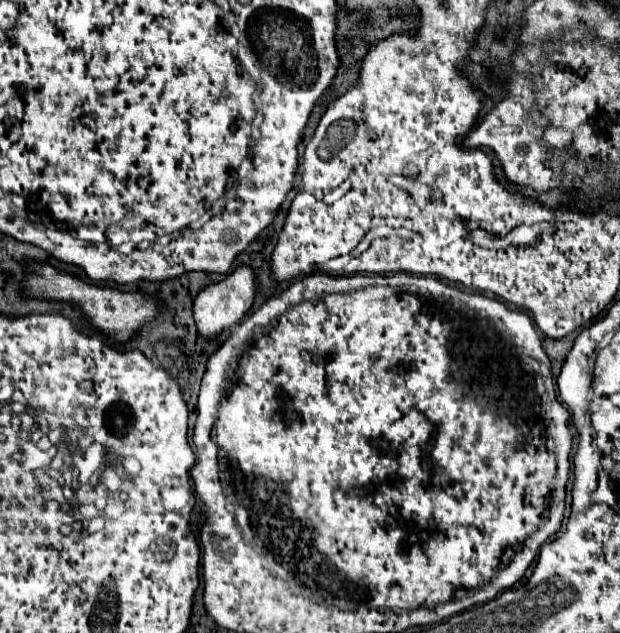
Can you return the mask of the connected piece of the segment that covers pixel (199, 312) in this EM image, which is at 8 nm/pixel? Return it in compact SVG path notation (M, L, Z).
M242 264L238 266L232 274L228 274L222 282L216 284L208 284L194 300L194 322L198 332L204 338L214 338L220 332L224 332L226 328L232 328L236 324L242 322L242 318L248 314L248 310L254 304L254 296L256 296L256 272Z

